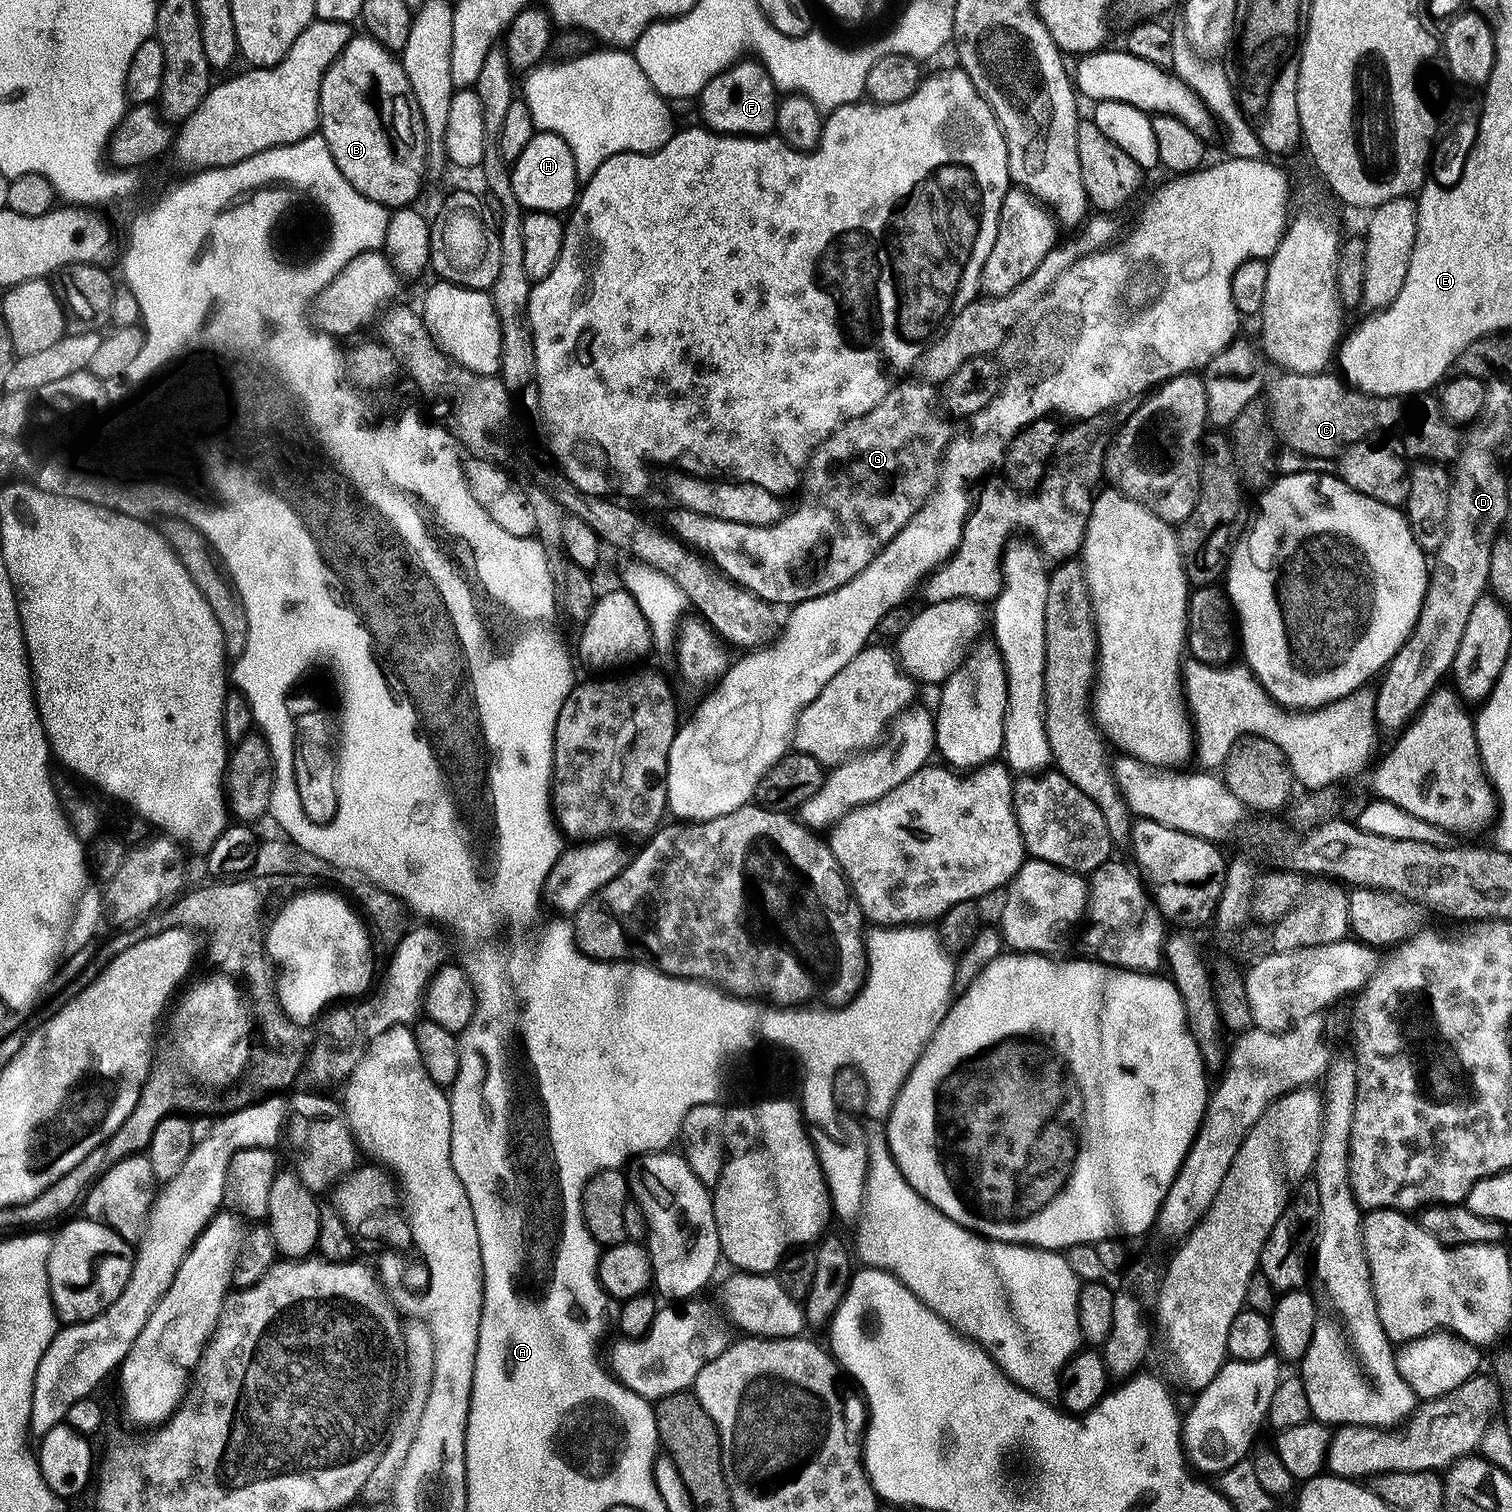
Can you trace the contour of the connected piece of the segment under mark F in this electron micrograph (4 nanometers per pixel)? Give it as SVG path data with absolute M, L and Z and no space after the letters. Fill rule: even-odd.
M741 58L711 80L698 97L700 116L711 131L725 136L767 136L776 127L778 93L770 74L756 58Z

